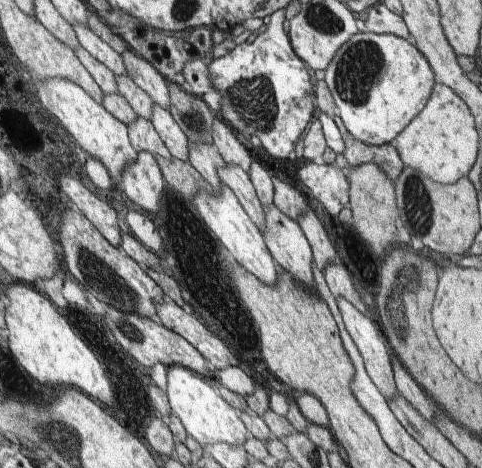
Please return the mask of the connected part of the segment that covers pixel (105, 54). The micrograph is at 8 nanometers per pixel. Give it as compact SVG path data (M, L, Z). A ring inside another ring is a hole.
M73 25L79 44L91 53L100 63L103 63L113 71L116 76L126 74L126 68L121 55L108 43L105 42L90 26Z

